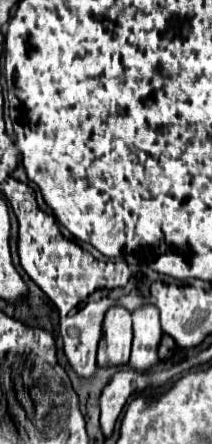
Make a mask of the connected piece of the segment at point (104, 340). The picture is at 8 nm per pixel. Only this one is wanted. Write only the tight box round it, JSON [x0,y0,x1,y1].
[97,305,131,367]

